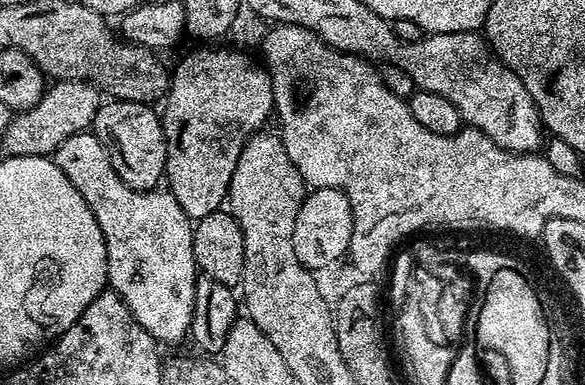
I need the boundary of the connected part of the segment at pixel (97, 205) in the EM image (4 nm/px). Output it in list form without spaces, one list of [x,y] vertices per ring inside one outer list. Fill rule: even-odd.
[[[91,130],[65,138],[53,159],[97,218],[107,243],[110,291],[123,299],[137,323],[160,345],[186,341],[193,322],[197,269],[191,237],[193,224],[177,198],[170,190],[140,190],[121,182],[105,146]]]

